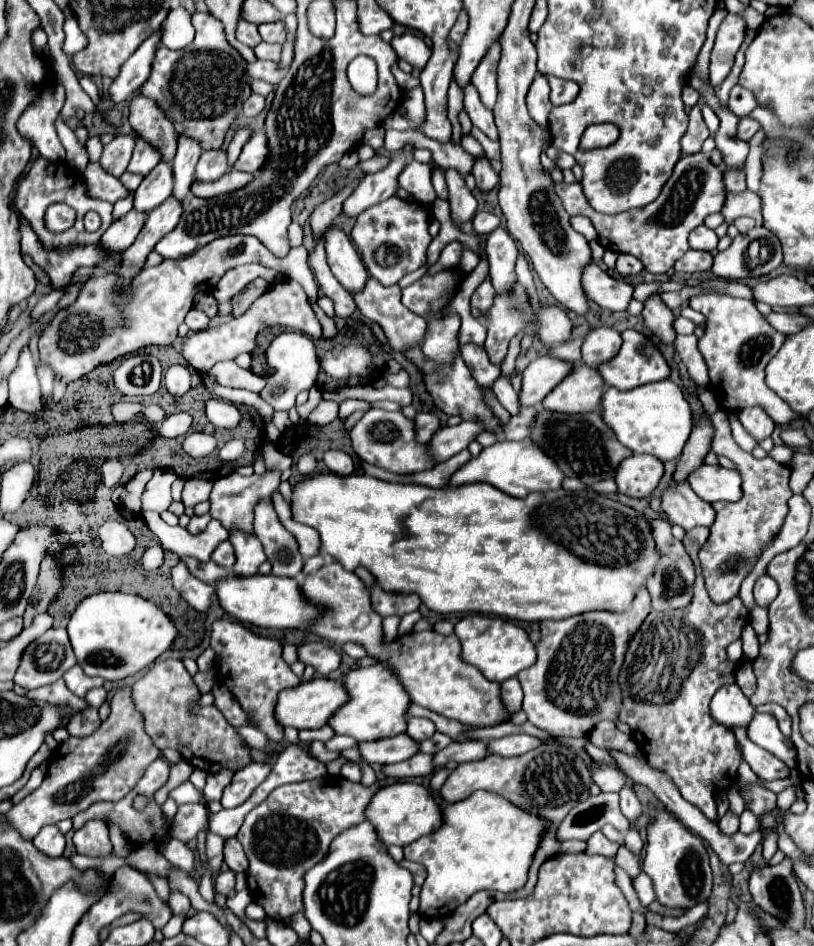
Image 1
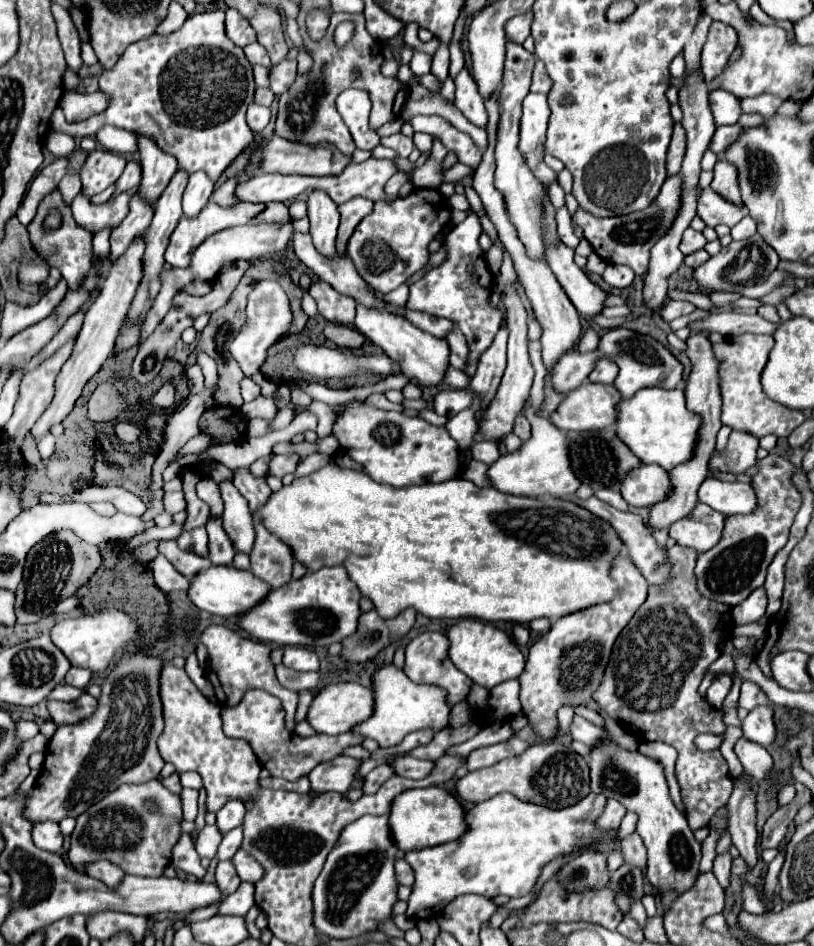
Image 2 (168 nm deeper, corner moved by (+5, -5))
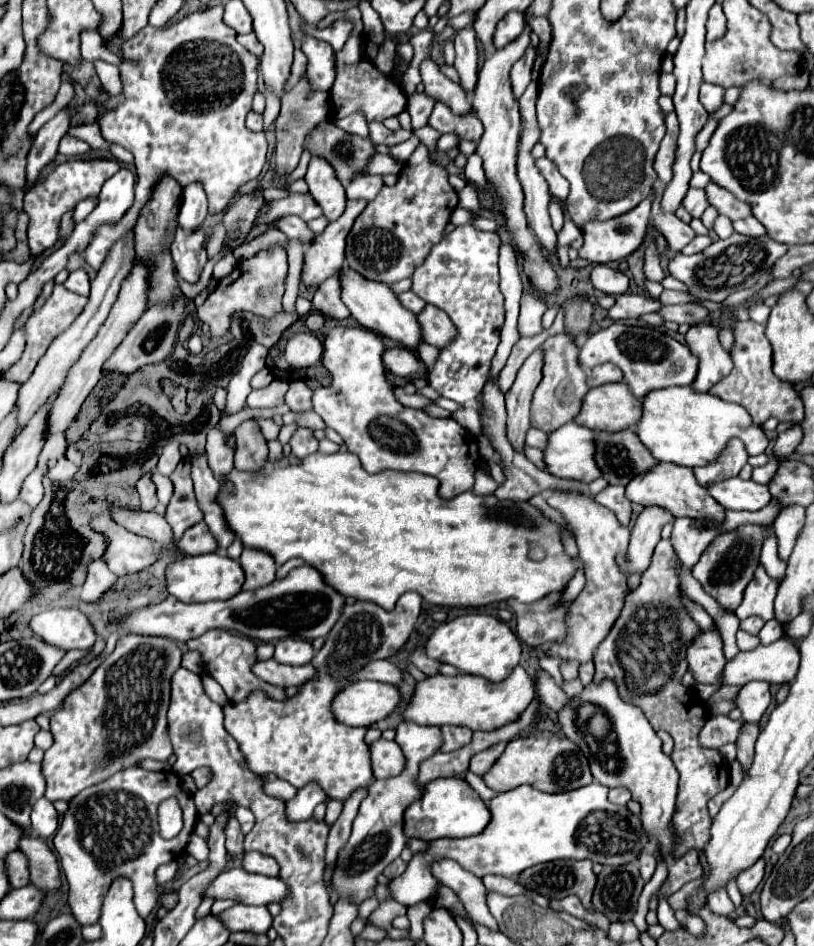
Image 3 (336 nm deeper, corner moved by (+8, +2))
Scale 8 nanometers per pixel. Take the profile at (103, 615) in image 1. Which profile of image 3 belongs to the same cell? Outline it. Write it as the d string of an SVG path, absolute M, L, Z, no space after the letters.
M75 607L45 609L35 615L29 625L33 633L43 637L43 641L65 651L89 649L97 639L87 615Z

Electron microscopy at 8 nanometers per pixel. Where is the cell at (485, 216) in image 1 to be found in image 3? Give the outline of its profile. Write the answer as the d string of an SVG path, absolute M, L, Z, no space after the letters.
M457 225L449 235L445 235L427 255L423 265L419 265L413 273L413 291L427 303L443 309L451 321L457 325L457 337L455 341L447 347L441 349L441 355L435 363L435 367L429 373L429 385L441 395L447 397L463 407L467 403L475 403L477 395L483 389L483 381L487 381L489 365L495 355L495 349L499 345L499 333L503 327L505 319L505 309L503 309L503 295L499 291L499 271L497 271L497 257L499 257L499 247L501 239L497 233L485 233L475 229L473 225Z

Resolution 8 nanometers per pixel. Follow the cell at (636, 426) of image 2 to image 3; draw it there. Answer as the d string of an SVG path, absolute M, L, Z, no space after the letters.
M667 387L653 389L641 399L641 403L643 413L635 425L635 433L657 461L669 461L685 467L707 465L715 461L731 437L739 437L749 455L759 455L769 445L765 431L751 425L747 409L719 401L711 393L695 393L691 387Z

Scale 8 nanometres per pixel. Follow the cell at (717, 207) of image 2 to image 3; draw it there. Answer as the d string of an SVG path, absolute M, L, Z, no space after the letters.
M689 189L687 199L683 199L683 207L693 215L693 217L701 217L705 213L705 209L709 207L707 195L703 189Z

